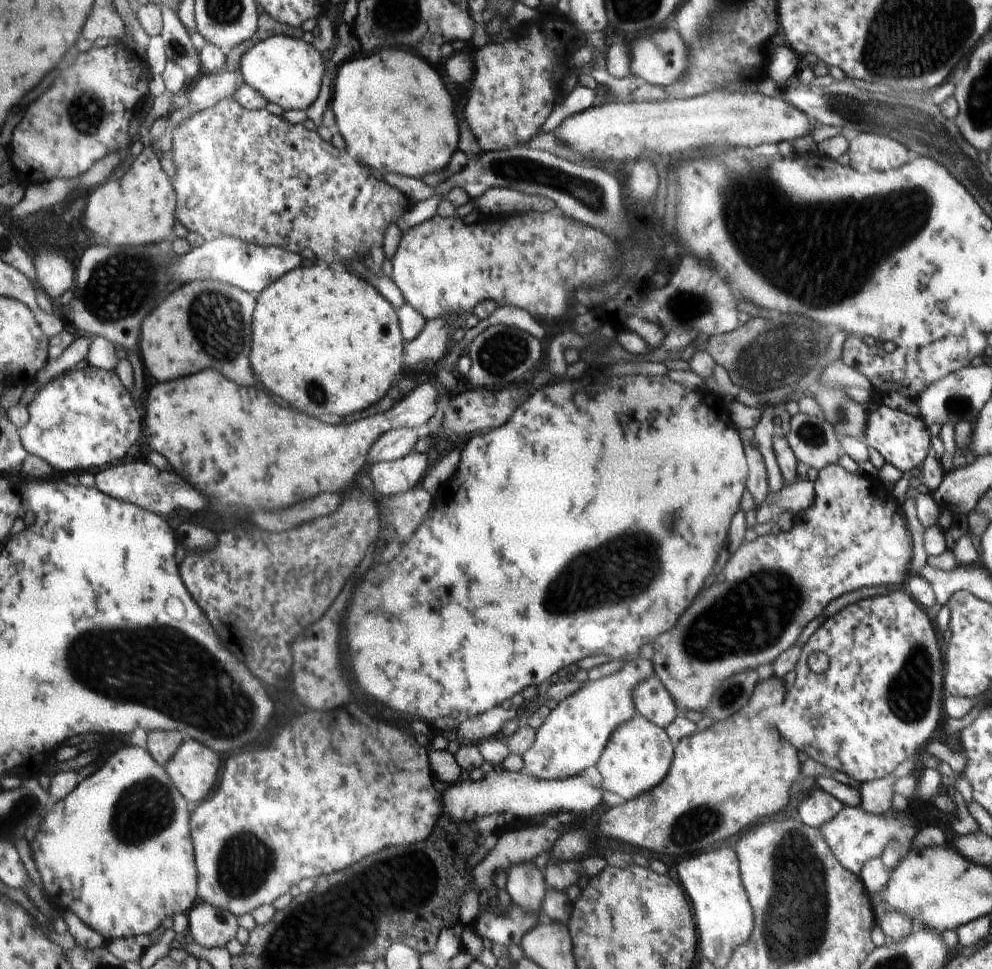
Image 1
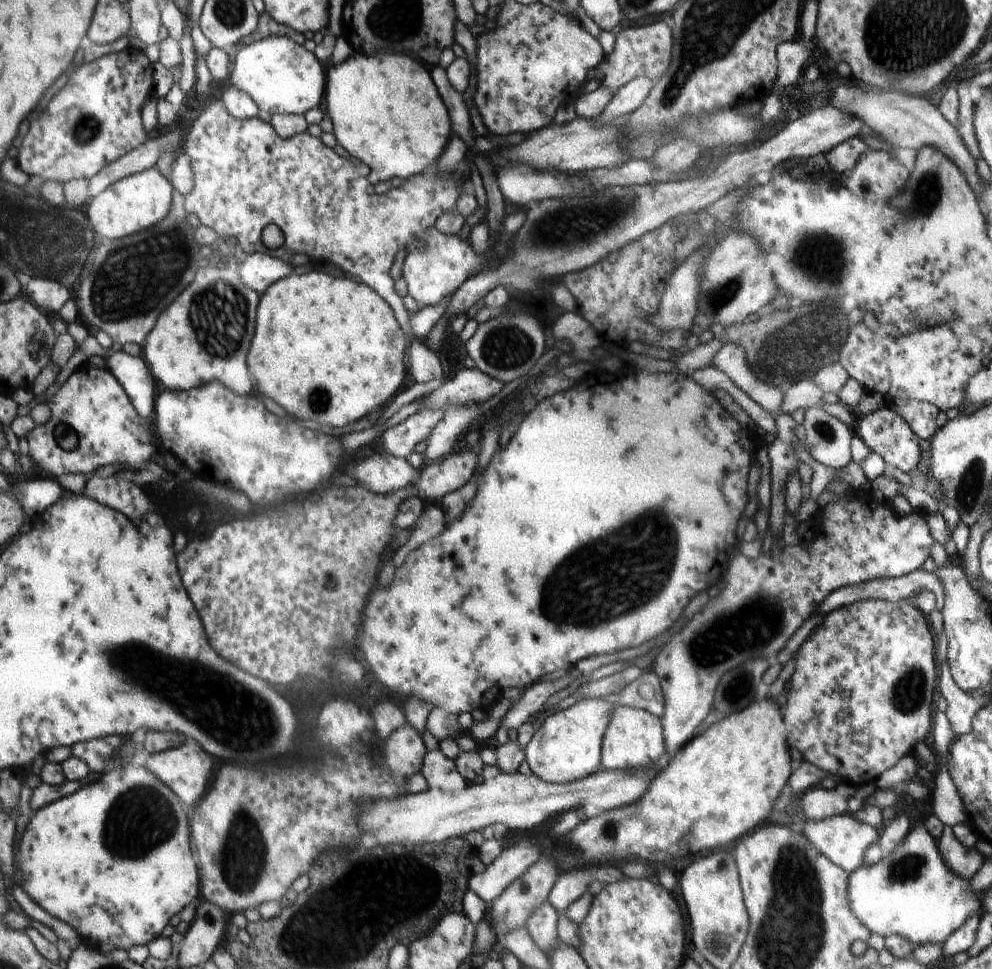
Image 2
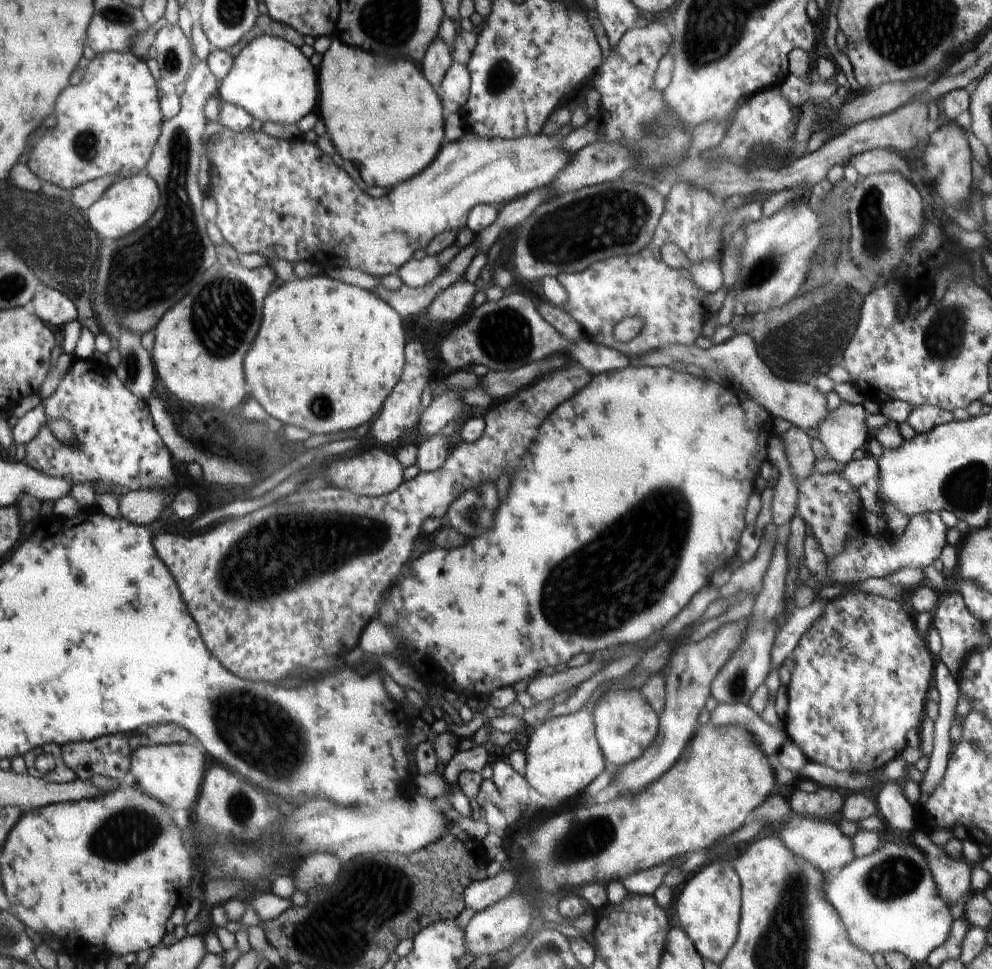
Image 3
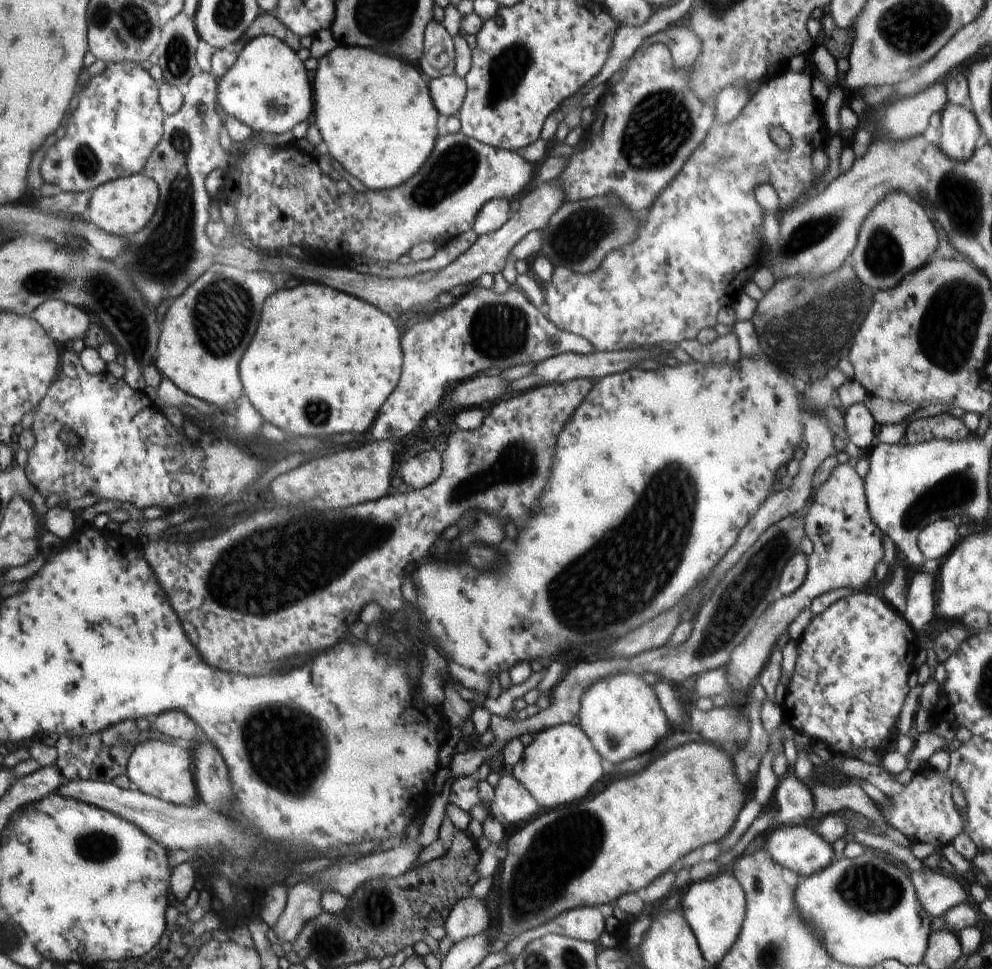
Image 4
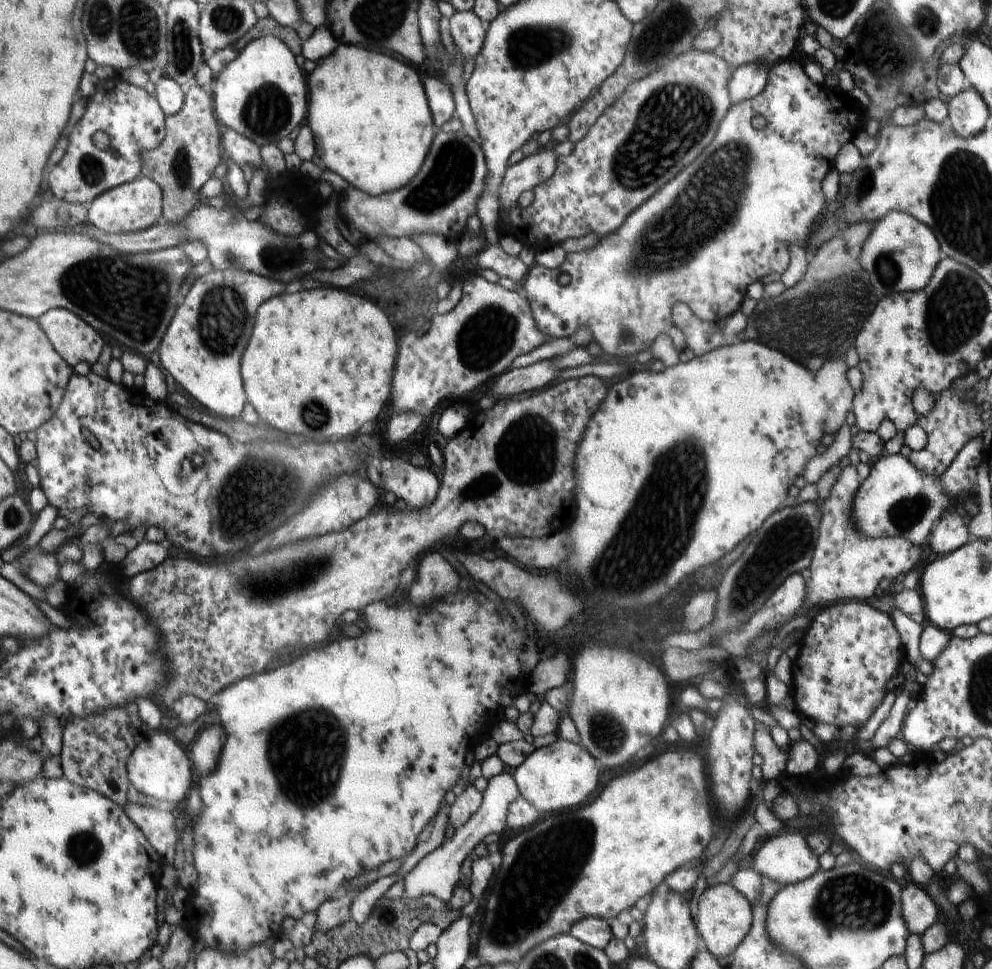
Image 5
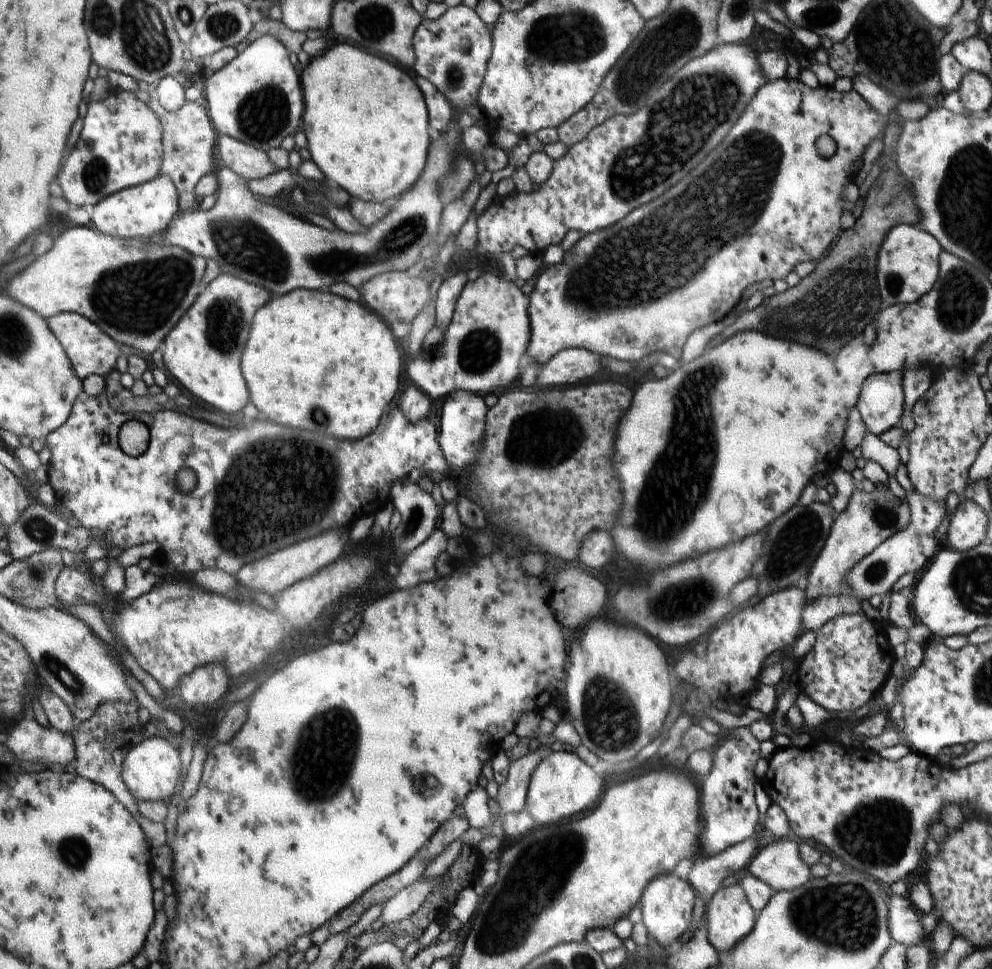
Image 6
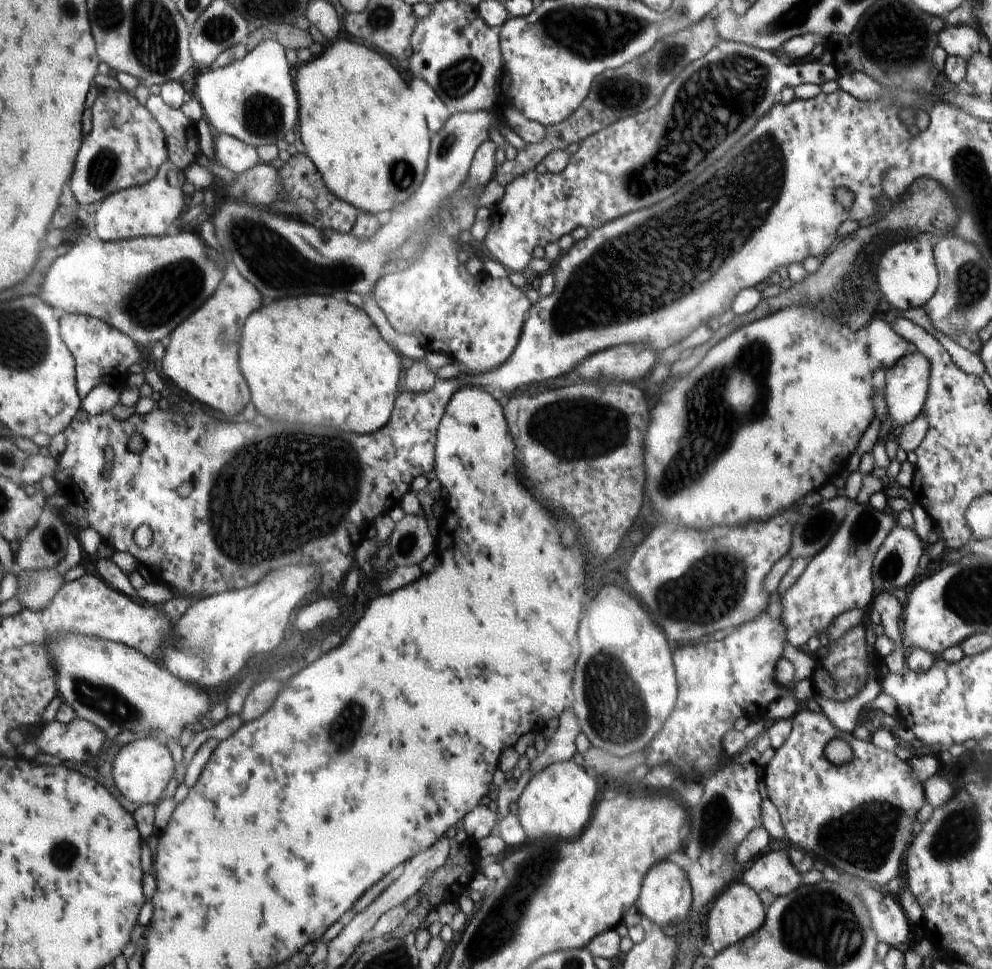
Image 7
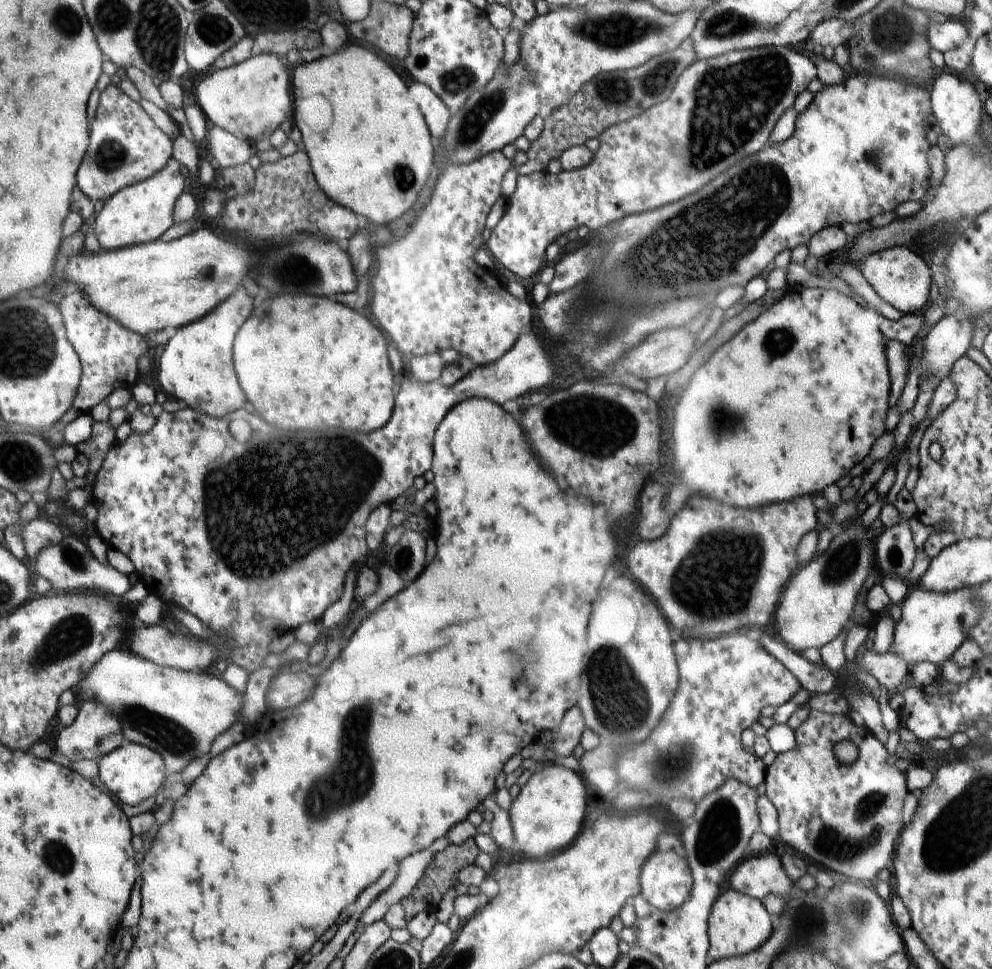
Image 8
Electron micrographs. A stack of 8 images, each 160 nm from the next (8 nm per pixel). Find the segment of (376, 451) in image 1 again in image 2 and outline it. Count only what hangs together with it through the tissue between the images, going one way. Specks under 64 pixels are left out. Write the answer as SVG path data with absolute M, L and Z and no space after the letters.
M422 409L398 425L389 427L381 434L386 453L404 458L414 452L414 446L427 440L443 414L442 409Z

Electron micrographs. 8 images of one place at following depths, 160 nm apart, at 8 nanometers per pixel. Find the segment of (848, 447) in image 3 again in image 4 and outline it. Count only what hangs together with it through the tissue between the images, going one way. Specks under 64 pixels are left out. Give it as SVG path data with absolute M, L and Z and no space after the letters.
M856 403L846 408L843 417L850 442L854 442L860 449L873 446L879 426L864 403Z

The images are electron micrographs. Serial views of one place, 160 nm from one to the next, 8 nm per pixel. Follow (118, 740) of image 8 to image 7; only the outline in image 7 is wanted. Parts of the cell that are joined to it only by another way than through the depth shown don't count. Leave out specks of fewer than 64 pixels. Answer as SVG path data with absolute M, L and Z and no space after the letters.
M76 716L68 724L46 723L37 737L42 753L58 756L64 762L88 762L100 752L106 739L93 722Z

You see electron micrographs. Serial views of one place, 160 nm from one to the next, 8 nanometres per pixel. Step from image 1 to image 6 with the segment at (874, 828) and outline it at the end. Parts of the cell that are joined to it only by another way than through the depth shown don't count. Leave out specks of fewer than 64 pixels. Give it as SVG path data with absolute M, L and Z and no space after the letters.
M778 840L766 846L749 864L753 877L764 881L774 892L789 891L806 885L810 866L803 861L800 847L790 840Z

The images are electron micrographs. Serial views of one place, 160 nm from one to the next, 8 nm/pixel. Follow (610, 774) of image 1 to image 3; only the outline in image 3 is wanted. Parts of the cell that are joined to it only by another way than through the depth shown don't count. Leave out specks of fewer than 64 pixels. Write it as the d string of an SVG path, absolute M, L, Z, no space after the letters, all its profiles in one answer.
M635 688L606 690L592 710L599 745L603 747L604 758L616 764L616 768L628 765L643 756L646 748L654 744L659 734L658 716L647 698Z

